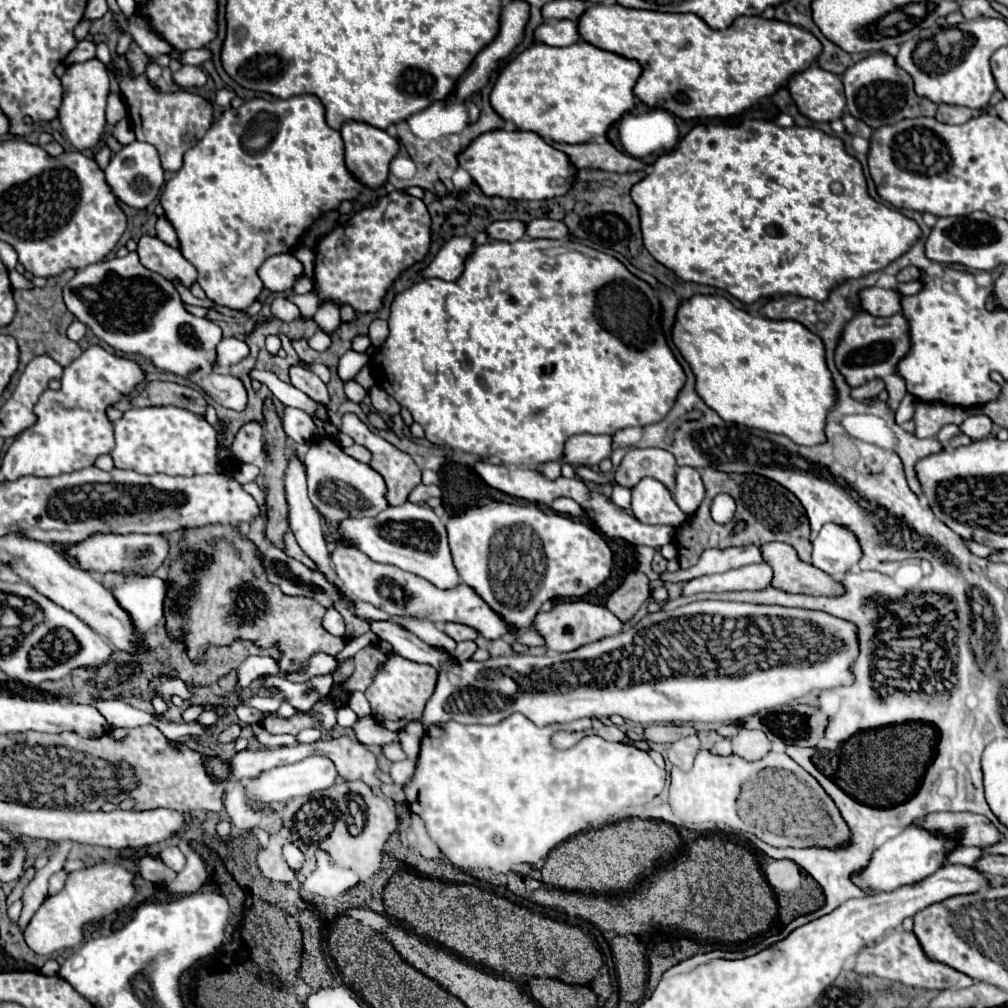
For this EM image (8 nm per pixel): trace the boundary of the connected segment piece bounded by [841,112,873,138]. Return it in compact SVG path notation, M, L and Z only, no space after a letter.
M843 114L843 118L841 118L841 122L843 122L843 126L845 126L845 130L849 132L849 134L857 134L857 136L861 136L861 138L871 138L871 128L865 124L865 122L861 122L861 120L857 120L857 118L853 118L851 114Z

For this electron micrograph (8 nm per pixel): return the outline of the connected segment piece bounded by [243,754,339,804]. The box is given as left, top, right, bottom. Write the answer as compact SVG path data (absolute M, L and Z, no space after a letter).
M313 754L313 756L309 756L301 762L295 762L295 764L289 764L289 766L279 766L279 768L273 768L273 770L259 774L257 778L243 780L243 784L245 784L247 796L253 802L271 804L271 802L283 802L283 800L289 800L289 798L295 798L295 796L305 796L305 794L311 794L311 792L317 792L317 790L327 790L329 786L335 784L337 776L339 774L337 774L333 762L329 762L329 758L325 758L321 754Z

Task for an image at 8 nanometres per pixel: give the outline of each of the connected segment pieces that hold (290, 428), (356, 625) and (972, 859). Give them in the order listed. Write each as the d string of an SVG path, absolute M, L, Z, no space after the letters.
M285 408L283 428L287 438L299 444L313 444L319 436L319 430L313 424L313 418L307 412L297 408Z
M337 602L335 610L339 610L339 614L343 616L343 620L345 620L345 624L347 624L347 630L349 630L349 636L351 636L351 638L355 638L355 636L359 636L359 634L363 634L363 632L369 630L369 626L367 626L365 622L361 622L361 618L357 618L343 602Z
M959 846L957 850L953 850L953 854L949 854L949 858L945 858L945 864L965 864L971 866L979 860L981 850L979 848L967 848L967 846Z

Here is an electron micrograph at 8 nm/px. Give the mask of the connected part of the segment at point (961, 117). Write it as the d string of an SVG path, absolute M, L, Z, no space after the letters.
M941 104L937 108L937 114L935 118L939 122L945 122L945 124L963 124L967 122L969 118L973 116L979 116L983 114L985 108L979 108L979 110L971 110L971 108L963 108L963 106L949 106L949 104Z

